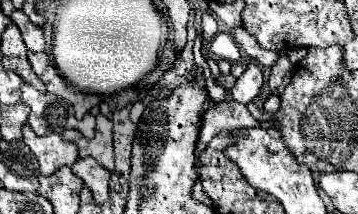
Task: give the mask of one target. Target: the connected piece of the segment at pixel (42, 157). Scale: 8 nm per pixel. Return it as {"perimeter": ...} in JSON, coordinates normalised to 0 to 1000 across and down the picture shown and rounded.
{"perimeter":[[[78,584],[61,603],[61,621],[67,621],[61,659],[101,724],[101,743],[112,762],[112,808],[117,818],[145,818],[156,790],[168,790],[179,771],[201,780],[218,752],[212,678],[201,659],[179,659],[162,621],[112,640]]]}

